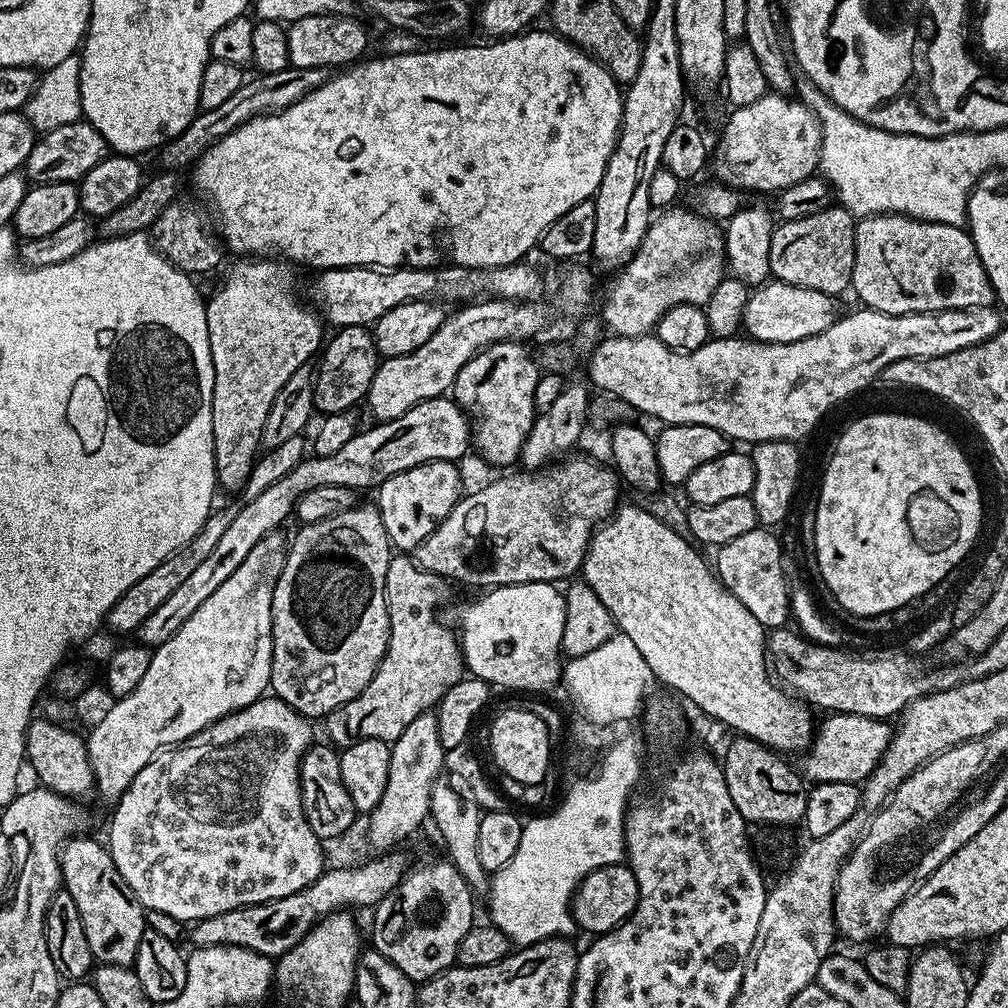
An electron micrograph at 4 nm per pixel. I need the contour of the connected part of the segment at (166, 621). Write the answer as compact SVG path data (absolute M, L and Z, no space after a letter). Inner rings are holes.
M447 395L424 400L398 418L376 422L371 426L373 428L368 428L365 432L364 429L357 431L356 435L350 438L350 442L346 442L346 446L342 446L342 450L334 454L309 455L301 464L294 466L294 470L290 470L286 478L278 478L274 486L258 494L258 498L244 500L243 508L238 511L238 518L227 527L227 531L223 531L218 546L183 580L178 590L170 594L170 598L162 602L142 622L138 629L141 640L139 643L155 650L162 642L166 642L166 638L173 636L182 626L182 622L186 622L186 618L190 618L190 614L194 614L194 610L198 610L198 606L202 606L202 602L206 602L206 598L210 598L210 594L214 594L214 590L218 590L218 586L222 586L222 582L226 582L226 578L230 578L230 574L234 574L234 570L242 566L242 562L246 562L246 554L250 554L250 550L254 550L254 546L258 546L262 538L277 531L287 516L293 515L297 497L306 490L314 490L318 486L342 486L353 490L375 489L386 478L402 474L426 462L460 462L467 454L468 448L470 452L470 445L474 440L474 428L470 423L469 413Z

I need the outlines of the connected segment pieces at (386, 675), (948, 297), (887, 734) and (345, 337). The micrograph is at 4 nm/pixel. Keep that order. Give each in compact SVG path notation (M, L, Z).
M393 555L390 566L386 570L386 586L384 587L386 606L390 614L388 649L374 678L370 678L366 690L362 690L358 698L346 702L337 712L332 712L326 717L329 736L327 739L337 749L349 748L354 742L366 738L378 738L389 742L397 740L402 730L406 730L406 726L410 726L410 722L418 718L418 714L435 709L446 694L446 690L450 690L450 686L454 686L459 680L465 679L464 657L457 637L453 633L451 636L446 629L440 628L439 622L436 621L436 603L443 598L444 587L446 587L444 577L427 572L411 555Z
M895 214L866 216L857 223L850 288L863 307L895 316L991 308L994 304L990 278L963 227Z
M828 714L823 717L825 720L819 721L812 737L812 743L808 745L806 751L799 757L798 771L805 781L813 785L825 784L826 782L846 782L847 784L859 785L867 780L868 776L878 766L882 754L888 749L888 743L892 740L894 731L893 725L888 720L875 720L869 716L859 716L858 714Z
M346 326L345 328L339 329L335 333L337 336L327 341L323 345L322 348L322 357L324 356L324 361L321 362L320 368L318 367L318 371L316 372L316 389L314 390L314 409L317 413L323 414L324 416L333 416L334 414L338 414L339 412L346 412L352 409L355 409L357 406L356 403L363 401L365 397L367 397L368 391L370 390L370 386L374 382L374 374L380 369L381 362L381 354L380 351L376 348L376 337L373 335L371 331L365 326Z

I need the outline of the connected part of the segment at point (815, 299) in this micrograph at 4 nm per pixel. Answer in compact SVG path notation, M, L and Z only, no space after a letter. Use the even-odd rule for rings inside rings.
M772 278L749 295L742 328L751 339L760 340L764 344L798 342L802 338L822 334L826 326L838 319L836 303L837 297L822 294L822 290L806 290Z

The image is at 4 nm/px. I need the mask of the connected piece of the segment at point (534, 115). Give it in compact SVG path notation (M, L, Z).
M528 30L499 42L472 44L469 48L440 46L437 52L417 50L397 56L380 54L377 60L353 63L329 75L322 86L294 102L294 106L286 106L286 110L268 116L256 116L226 134L226 138L214 142L214 146L200 155L191 172L197 190L209 200L207 203L218 221L225 245L248 258L283 258L297 265L309 264L315 270L391 270L401 265L435 269L441 266L501 268L523 261L527 252L539 245L544 231L558 222L566 210L574 210L578 202L595 197L602 174L606 174L606 164L620 138L620 125L624 122L624 92L608 69L596 57L588 55L555 31L536 31Z

